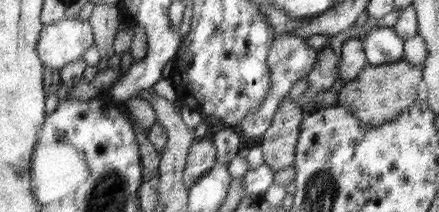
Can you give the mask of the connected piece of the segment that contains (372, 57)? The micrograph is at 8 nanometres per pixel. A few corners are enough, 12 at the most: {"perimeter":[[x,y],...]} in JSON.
{"perimeter":[[374,27],[362,40],[368,64],[404,58],[393,27]]}

